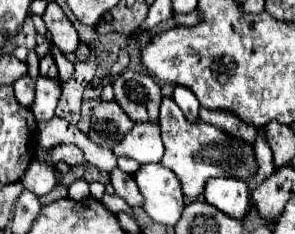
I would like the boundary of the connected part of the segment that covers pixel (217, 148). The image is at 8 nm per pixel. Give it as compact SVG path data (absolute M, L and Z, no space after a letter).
M172 98L162 100L160 130L162 130L162 142L164 142L162 166L170 168L178 176L178 180L182 182L184 196L192 200L204 196L204 186L208 178L226 176L226 178L246 180L254 176L258 170L254 146L248 146L248 142L240 142L238 138L224 134L218 126L206 124L204 120L188 122Z

